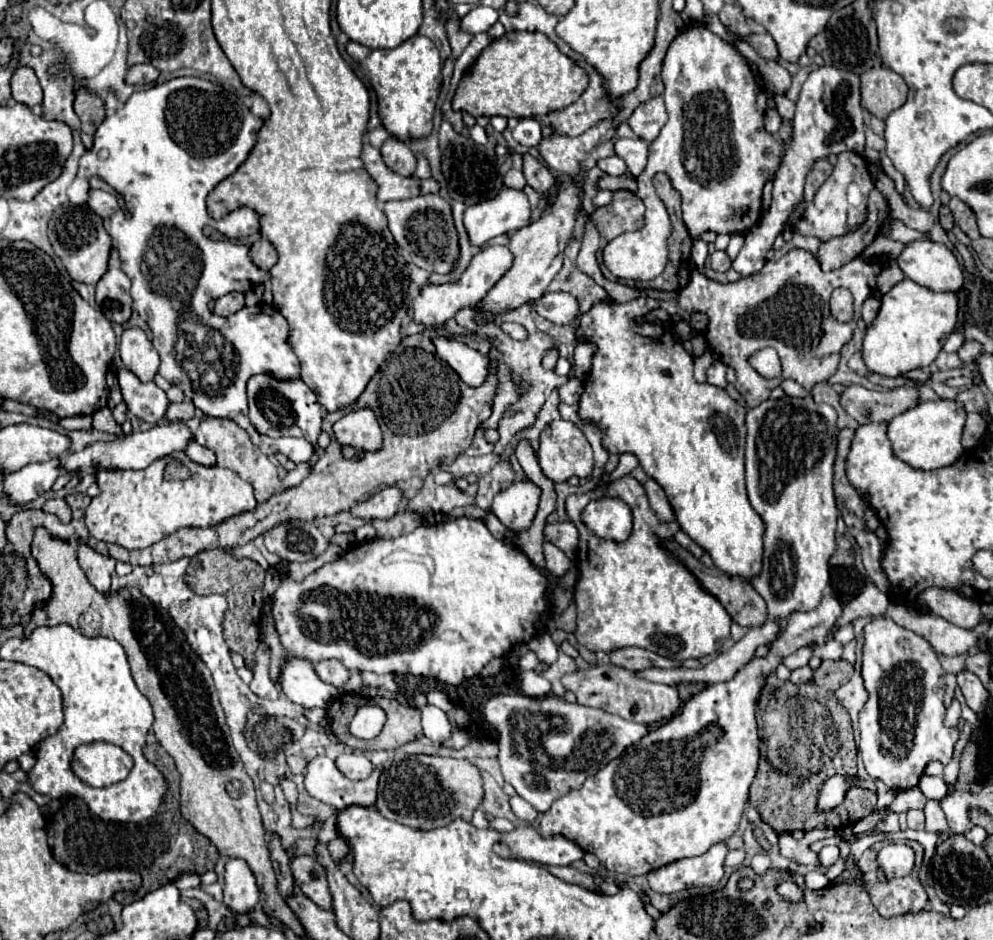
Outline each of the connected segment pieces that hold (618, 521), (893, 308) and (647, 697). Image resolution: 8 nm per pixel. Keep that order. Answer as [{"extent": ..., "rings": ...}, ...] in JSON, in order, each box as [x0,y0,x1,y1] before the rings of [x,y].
[{"extent":[583,498,633,542],"rings":[[[601,498],[587,504],[583,510],[583,522],[597,536],[615,542],[627,540],[633,526],[629,506],[615,498]]]},{"extent":[863,278,957,376],"rings":[[[905,278],[895,284],[881,298],[881,310],[875,318],[875,326],[867,328],[863,338],[863,358],[871,372],[881,376],[899,376],[907,370],[931,364],[945,338],[955,330],[957,324],[957,294],[933,292],[925,286]]]},{"extent":[563,666,681,724],"rings":[[[593,666],[593,668],[577,670],[563,678],[563,686],[567,690],[575,692],[579,704],[601,708],[601,710],[607,710],[621,718],[627,718],[633,722],[643,722],[643,724],[669,720],[677,714],[677,710],[681,706],[675,686],[647,682],[643,678],[637,678],[629,670],[617,668],[617,666]]]}]

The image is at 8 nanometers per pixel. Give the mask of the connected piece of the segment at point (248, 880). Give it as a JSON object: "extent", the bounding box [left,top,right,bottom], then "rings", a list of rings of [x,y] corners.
{"extent":[223,858,259,912],"rings":[[[229,858],[225,862],[225,878],[223,878],[223,896],[225,904],[233,912],[249,912],[259,902],[259,888],[255,884],[255,876],[251,868],[241,858]]]}

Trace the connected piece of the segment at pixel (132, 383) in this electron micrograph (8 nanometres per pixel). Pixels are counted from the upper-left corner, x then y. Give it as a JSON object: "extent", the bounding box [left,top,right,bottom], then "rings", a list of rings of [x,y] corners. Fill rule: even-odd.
{"extent":[117,368,169,424],"rings":[[[119,368],[117,378],[119,378],[119,386],[123,390],[123,400],[131,414],[135,414],[137,418],[151,422],[151,424],[163,420],[169,400],[165,396],[165,392],[155,382],[143,384],[127,368]]]}

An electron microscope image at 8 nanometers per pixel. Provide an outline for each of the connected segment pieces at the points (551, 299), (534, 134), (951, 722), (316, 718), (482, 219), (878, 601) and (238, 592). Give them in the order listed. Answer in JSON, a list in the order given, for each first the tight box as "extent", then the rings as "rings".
[{"extent":[531,292,579,324],"rings":[[[549,292],[531,302],[533,310],[555,324],[571,324],[579,316],[579,302],[567,292]]]},{"extent":[513,118,541,146],"rings":[[[521,118],[513,128],[513,138],[523,146],[537,146],[541,140],[541,124],[535,118]]]},{"extent":[945,698,961,726],"rings":[[[953,698],[949,710],[947,710],[947,716],[945,716],[945,724],[947,726],[957,726],[959,724],[959,718],[961,718],[961,704],[957,698]]]},{"extent":[305,708,329,726],"rings":[[[309,708],[305,710],[305,716],[311,724],[317,724],[317,726],[329,726],[329,718],[327,718],[327,712],[323,708]]]},{"extent":[463,188,531,246],"rings":[[[503,188],[497,198],[469,206],[463,216],[463,224],[473,246],[483,246],[499,234],[527,226],[527,222],[531,222],[527,196],[513,188]]]},{"extent":[837,582,889,626],"rings":[[[869,582],[865,590],[845,606],[837,626],[845,626],[859,616],[873,616],[873,618],[883,616],[887,612],[887,604],[889,604],[889,596]]]},{"extent":[187,548,265,670],"rings":[[[217,548],[199,552],[191,558],[191,564],[187,566],[187,584],[197,594],[213,594],[213,592],[225,592],[227,594],[227,612],[223,618],[223,634],[227,640],[229,650],[239,652],[245,658],[245,666],[253,670],[255,664],[255,652],[259,648],[259,622],[263,612],[263,582],[265,582],[265,570],[253,562],[253,560],[233,560],[229,552]]]}]

